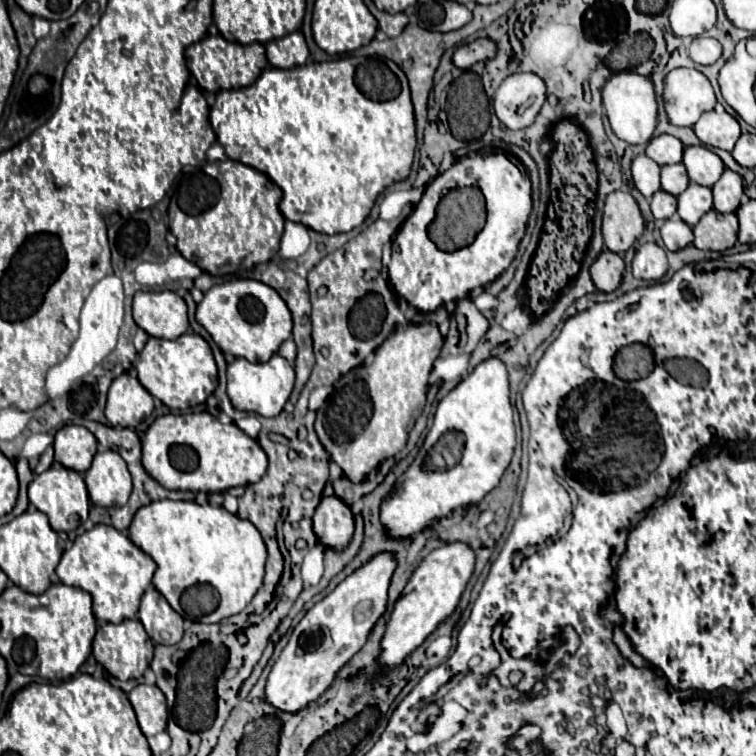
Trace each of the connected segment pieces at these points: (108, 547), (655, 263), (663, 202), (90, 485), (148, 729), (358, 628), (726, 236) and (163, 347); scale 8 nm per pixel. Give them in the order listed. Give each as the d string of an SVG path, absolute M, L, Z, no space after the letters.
M95 525L91 531L79 535L73 547L63 553L57 565L57 577L65 585L75 585L91 593L97 621L119 623L125 619L135 619L141 595L151 583L155 567L155 561L133 545L127 535L111 525Z
M643 243L633 257L633 275L637 279L655 281L667 271L667 255L657 243Z
M657 191L651 199L651 211L653 211L653 217L659 221L673 217L677 211L677 197L667 191Z
M103 451L93 457L91 469L85 473L85 483L93 505L125 505L131 495L127 463L115 451Z
M137 685L129 693L129 701L131 701L131 705L137 713L139 727L147 737L165 731L169 711L167 711L165 695L161 693L159 687L155 687L155 685Z
M393 551L377 553L305 613L269 673L265 701L281 711L295 713L315 701L331 685L335 673L365 645L377 619L385 613L395 569L397 559Z
M715 209L707 211L701 221L693 227L697 249L725 251L737 243L737 217L735 213L719 213Z
M185 333L173 341L149 337L145 349L139 353L137 371L141 385L153 397L161 399L169 409L189 409L205 403L205 399L217 387L217 365L211 347L197 333Z

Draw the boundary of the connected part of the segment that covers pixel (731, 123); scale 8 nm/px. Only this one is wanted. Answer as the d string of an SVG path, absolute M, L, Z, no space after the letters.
M717 105L713 111L703 113L693 125L693 131L701 143L725 151L733 151L733 145L741 135L737 119L733 119L721 105Z

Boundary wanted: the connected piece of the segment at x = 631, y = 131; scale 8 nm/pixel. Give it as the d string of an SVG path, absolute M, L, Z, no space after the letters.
M613 71L601 89L601 97L611 129L619 139L631 145L649 143L657 127L657 99L653 81L647 75L639 75L635 71Z

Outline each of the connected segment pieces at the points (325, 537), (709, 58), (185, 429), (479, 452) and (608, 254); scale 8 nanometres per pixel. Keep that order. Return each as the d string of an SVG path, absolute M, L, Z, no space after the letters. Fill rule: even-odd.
M323 497L313 515L313 531L323 547L343 551L353 535L351 509L333 497Z
M695 37L687 47L687 53L699 65L713 65L721 57L721 43L709 37Z
M207 411L175 415L169 413L155 419L142 440L143 467L167 489L223 493L231 487L257 483L267 471L267 455L255 439L245 435L235 423L221 423Z
M489 357L481 361L455 389L451 389L437 405L433 427L419 449L417 459L409 471L399 479L397 489L381 505L381 523L389 529L391 535L413 537L441 517L447 517L453 509L471 505L473 501L483 499L493 487L497 487L503 471L507 469L513 449L517 443L515 423L513 423L513 405L509 401L509 373L501 359ZM445 431L465 433L465 449L461 461L447 471L425 469L427 451ZM497 453L499 459L491 461L491 455Z
M605 249L599 253L599 257L595 259L595 263L591 265L591 277L593 283L601 289L601 291L615 291L621 283L621 275L623 275L623 259L621 255Z

